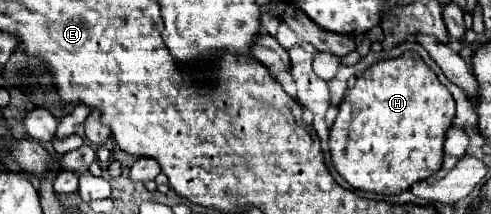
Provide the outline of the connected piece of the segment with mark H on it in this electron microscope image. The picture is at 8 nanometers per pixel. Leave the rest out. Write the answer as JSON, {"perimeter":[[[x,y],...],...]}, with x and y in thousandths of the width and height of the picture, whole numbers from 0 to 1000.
{"perimeter":[[[825,243],[813,271],[776,280],[752,308],[707,430],[690,495],[690,533],[674,589],[670,710],[682,794],[727,888],[813,907],[837,860],[874,832],[898,785],[906,617],[923,579],[927,467],[894,383],[886,336],[845,243]]]}

